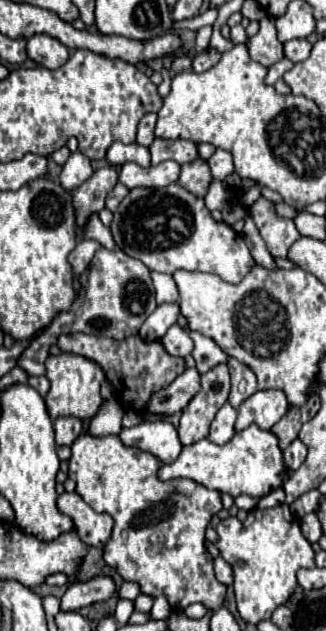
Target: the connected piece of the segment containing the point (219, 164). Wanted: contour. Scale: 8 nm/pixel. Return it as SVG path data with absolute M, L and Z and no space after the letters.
M216 149L216 153L208 159L208 165L212 169L214 179L218 179L218 181L224 181L228 175L234 173L232 155L230 155L230 151L224 151L224 149Z

